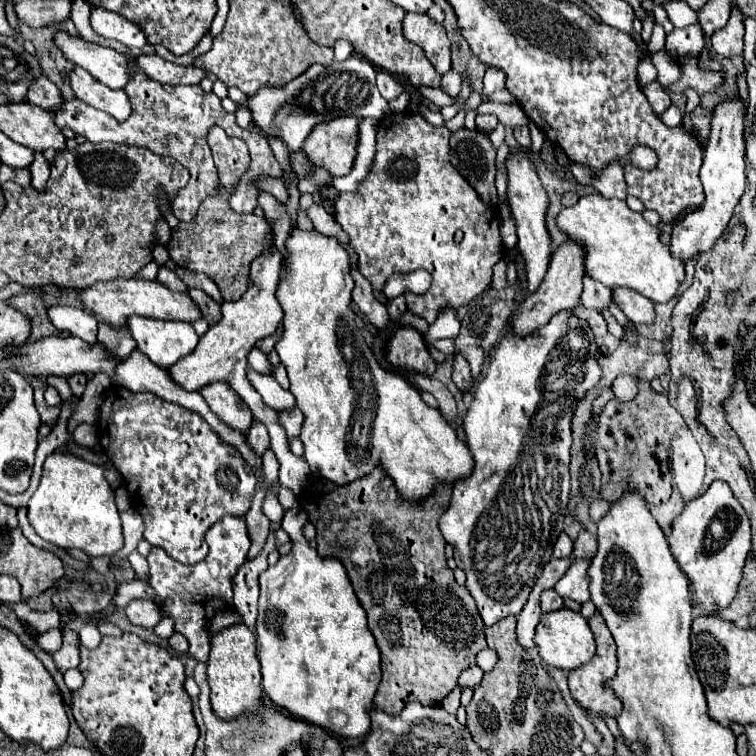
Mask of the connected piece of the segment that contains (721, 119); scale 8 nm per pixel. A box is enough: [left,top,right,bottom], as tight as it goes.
[671,90,747,264]

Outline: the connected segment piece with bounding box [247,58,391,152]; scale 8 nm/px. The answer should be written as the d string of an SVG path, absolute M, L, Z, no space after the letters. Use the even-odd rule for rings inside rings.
M347 58L345 62L333 62L329 66L313 64L295 80L277 88L265 86L259 94L247 98L247 108L251 110L253 124L265 132L267 138L279 138L291 152L297 152L309 132L325 120L335 120L341 116L371 116L379 120L391 114L389 102L375 86L375 74L375 68L361 58Z

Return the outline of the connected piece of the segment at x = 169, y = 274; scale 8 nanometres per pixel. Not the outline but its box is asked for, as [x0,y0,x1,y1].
[156,266,188,292]

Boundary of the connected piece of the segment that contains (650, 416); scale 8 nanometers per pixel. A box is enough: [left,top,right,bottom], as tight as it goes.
[597,382,685,506]

